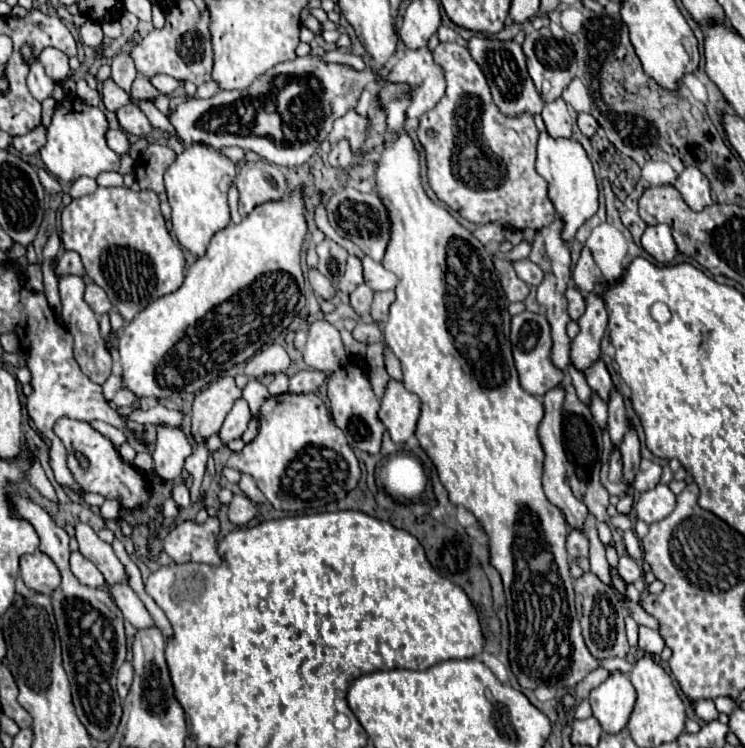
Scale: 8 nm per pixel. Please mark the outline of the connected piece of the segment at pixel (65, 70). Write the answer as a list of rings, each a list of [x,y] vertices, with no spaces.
[[[44,48],[44,50],[38,54],[38,62],[44,66],[46,74],[48,74],[54,82],[62,82],[62,80],[70,74],[68,56],[66,56],[62,50]]]

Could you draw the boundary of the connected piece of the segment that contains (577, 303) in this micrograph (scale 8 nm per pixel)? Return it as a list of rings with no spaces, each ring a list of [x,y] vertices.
[[[570,286],[566,290],[566,300],[568,300],[568,314],[570,314],[570,318],[578,320],[582,316],[582,300],[584,300],[582,294],[574,286]]]

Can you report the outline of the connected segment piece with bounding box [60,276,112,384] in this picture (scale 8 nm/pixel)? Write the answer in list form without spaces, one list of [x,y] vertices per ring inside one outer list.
[[[66,276],[66,280],[60,280],[60,296],[62,296],[62,318],[66,322],[68,332],[74,338],[74,358],[80,364],[82,372],[96,384],[104,384],[112,372],[112,356],[106,348],[104,338],[100,336],[98,328],[98,316],[92,312],[92,308],[84,302],[84,282],[80,276]]]

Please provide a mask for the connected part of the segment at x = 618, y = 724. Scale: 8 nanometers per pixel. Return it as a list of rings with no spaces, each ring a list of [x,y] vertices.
[[[614,670],[600,686],[590,692],[588,700],[602,728],[606,732],[620,732],[628,724],[636,690],[624,672]]]

